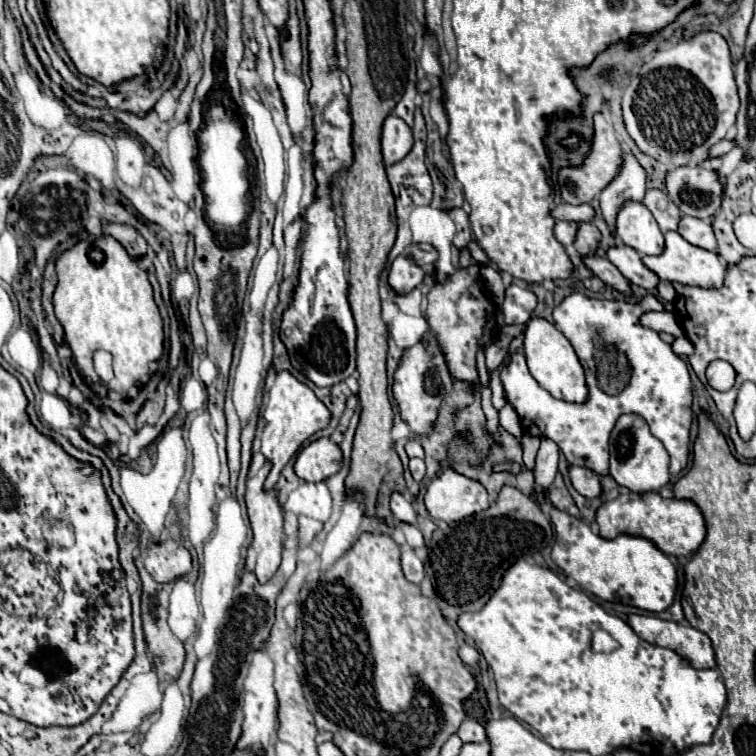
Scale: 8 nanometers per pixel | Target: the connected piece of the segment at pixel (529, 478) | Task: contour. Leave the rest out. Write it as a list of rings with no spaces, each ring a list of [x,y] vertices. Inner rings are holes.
[[[526,469],[520,471],[520,473],[516,475],[516,481],[518,481],[518,483],[516,483],[518,489],[524,491],[526,495],[534,493],[534,485],[536,485],[536,483],[534,483],[534,473],[532,473],[532,471],[526,471]]]

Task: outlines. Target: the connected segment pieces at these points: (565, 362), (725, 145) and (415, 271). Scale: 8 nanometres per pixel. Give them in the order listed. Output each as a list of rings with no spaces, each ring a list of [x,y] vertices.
[[[530,319],[524,333],[524,353],[526,353],[526,361],[532,377],[552,397],[570,401],[570,403],[584,403],[588,399],[588,383],[584,377],[584,367],[580,365],[574,347],[556,329],[556,325],[552,325],[546,319]]]
[[[722,139],[718,145],[714,145],[714,147],[708,151],[708,159],[714,159],[714,157],[724,157],[724,155],[726,155],[732,147],[734,147],[734,143],[732,143],[732,141]]]
[[[400,253],[390,267],[388,281],[390,281],[392,289],[396,289],[398,293],[406,293],[406,291],[412,291],[414,287],[418,287],[422,283],[422,277],[424,277],[422,267],[418,267],[410,255]]]

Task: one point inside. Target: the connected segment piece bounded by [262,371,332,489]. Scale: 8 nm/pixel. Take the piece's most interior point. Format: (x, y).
(293, 412)

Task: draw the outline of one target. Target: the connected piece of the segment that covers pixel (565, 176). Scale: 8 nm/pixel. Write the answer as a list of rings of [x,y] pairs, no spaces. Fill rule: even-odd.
[[[602,113],[594,115],[594,127],[596,127],[596,133],[594,133],[594,141],[592,141],[592,151],[584,159],[584,165],[566,167],[558,175],[558,181],[562,187],[562,199],[570,205],[590,203],[604,189],[604,185],[608,185],[608,181],[612,181],[612,177],[616,177],[616,173],[620,171],[620,165],[624,163],[624,149],[614,133],[614,127],[608,123],[608,119]]]

